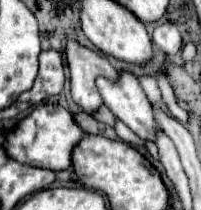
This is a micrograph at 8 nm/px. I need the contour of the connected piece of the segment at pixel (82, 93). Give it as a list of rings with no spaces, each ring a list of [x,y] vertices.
[[[68,39],[66,63],[70,69],[72,99],[86,111],[94,111],[96,107],[100,107],[102,99],[94,85],[94,79],[98,75],[106,75],[110,79],[116,77],[116,69],[110,65],[108,57],[98,51],[86,49],[76,39]]]

